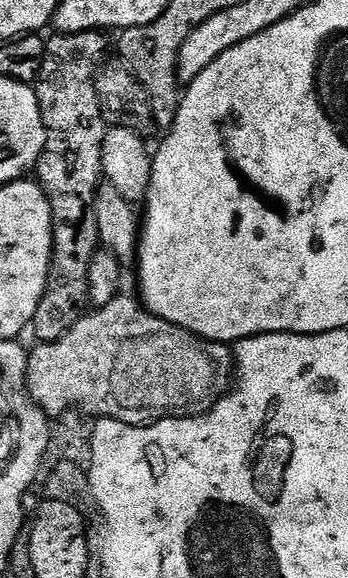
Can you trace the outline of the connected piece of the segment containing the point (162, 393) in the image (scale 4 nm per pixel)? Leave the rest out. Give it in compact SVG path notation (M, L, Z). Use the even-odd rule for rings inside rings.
M125 294L117 295L107 305L87 311L76 322L76 326L72 326L72 330L68 330L68 334L64 334L56 342L51 344L38 342L33 346L35 348L31 347L29 349L29 360L27 362L29 393L31 398L48 415L64 415L73 413L75 410L87 413L110 412L112 416L119 416L123 420L135 421L140 425L152 424L156 420L169 420L179 416L200 416L204 412L211 412L217 406L219 400L230 391L236 380L236 356L235 353L234 356L230 353L232 351L231 345L221 344L215 340L205 340L202 336L192 334L188 330L184 330L180 326L149 312L141 299L134 297L133 300L132 297L125 296Z

